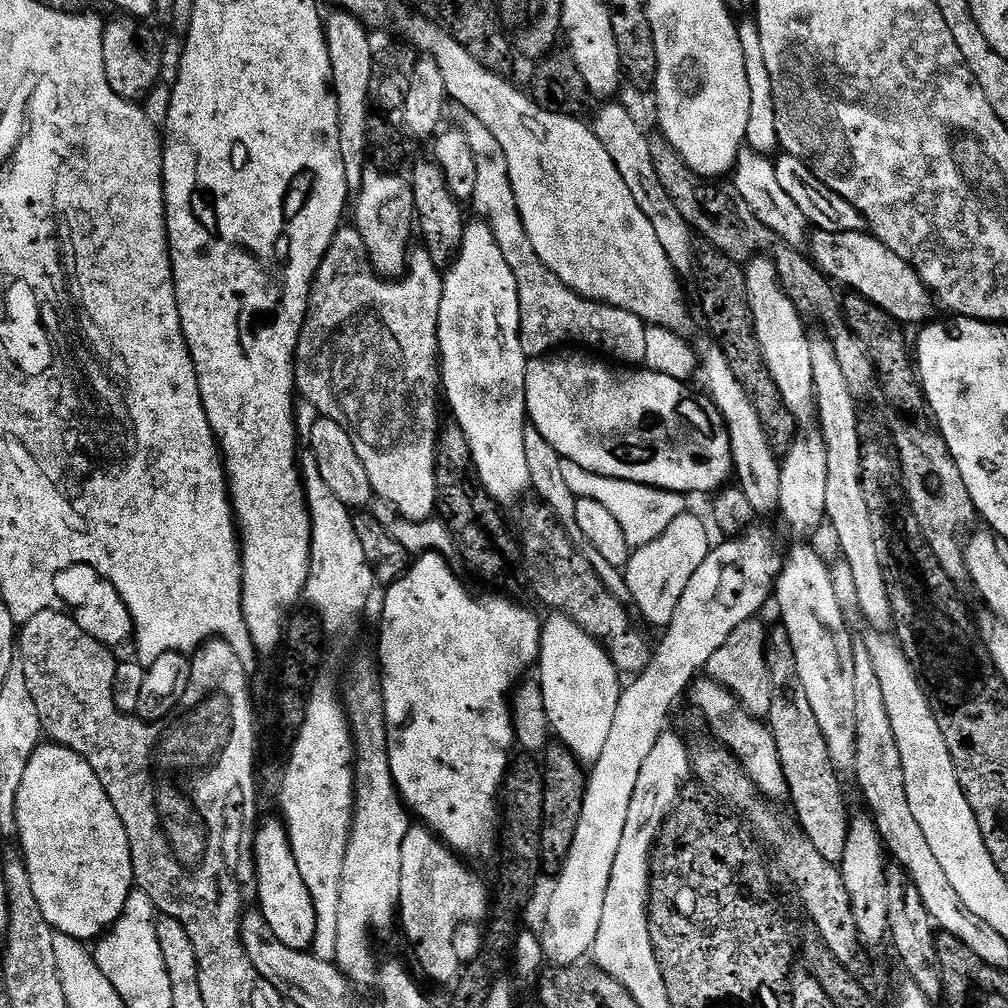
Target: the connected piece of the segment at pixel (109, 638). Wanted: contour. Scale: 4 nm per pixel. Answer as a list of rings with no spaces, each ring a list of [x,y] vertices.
[[[88,565],[64,568],[56,572],[52,579],[52,589],[57,599],[64,603],[72,612],[78,626],[96,638],[102,644],[111,648],[118,647],[126,638],[132,636],[132,616],[121,599],[116,587],[104,580]]]

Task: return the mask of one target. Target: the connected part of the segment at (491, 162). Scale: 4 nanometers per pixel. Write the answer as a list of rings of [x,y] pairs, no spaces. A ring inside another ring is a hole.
[[[471,114],[463,118],[465,120],[464,124],[462,123],[462,131],[466,134],[466,142],[470,142],[470,150],[476,159],[474,192],[470,204],[480,211],[477,213],[492,227],[492,233],[498,242],[498,250],[501,250],[502,258],[506,258],[506,266],[510,266],[514,274],[520,307],[520,345],[525,355],[528,358],[542,356],[555,349],[552,348],[555,344],[572,346],[575,345],[572,336],[584,336],[584,340],[592,340],[592,344],[600,344],[600,340],[604,340],[604,348],[608,348],[608,352],[616,352],[616,358],[624,356],[621,365],[639,365],[636,356],[643,360],[640,352],[644,352],[645,349],[646,324],[628,310],[580,296],[574,289],[567,288],[539,260],[526,230],[523,229],[522,218],[512,196],[502,146],[498,146],[494,134],[490,134],[490,130],[486,130],[486,126],[478,122],[478,118],[474,118]],[[484,186],[488,186],[489,196],[483,196]]]

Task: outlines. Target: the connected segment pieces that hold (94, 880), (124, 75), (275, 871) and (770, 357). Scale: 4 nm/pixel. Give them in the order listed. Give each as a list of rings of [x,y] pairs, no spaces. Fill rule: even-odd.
[[[53,742],[37,744],[26,762],[26,770],[22,770],[22,780],[18,782],[14,815],[14,832],[20,835],[18,852],[30,874],[30,890],[34,890],[42,918],[46,918],[55,931],[76,940],[95,941],[118,918],[118,914],[122,914],[122,906],[126,906],[134,881],[130,846],[122,821],[86,758],[66,745]]]
[[[116,14],[102,28],[102,66],[110,90],[121,101],[136,102],[156,84],[160,76],[160,48],[147,28],[135,16]]]
[[[261,819],[255,825],[252,844],[252,858],[255,864],[255,903],[266,918],[270,930],[274,930],[274,938],[282,942],[282,946],[290,946],[301,950],[311,949],[314,938],[314,906],[310,894],[306,890],[306,882],[302,882],[302,874],[298,874],[298,866],[294,862],[294,854],[288,845],[288,831],[279,819]]]
[[[760,254],[743,265],[748,305],[752,311],[752,325],[756,341],[768,368],[776,393],[785,408],[797,421],[811,417],[814,412],[812,395],[812,371],[810,370],[809,333],[804,333],[804,324],[796,303],[784,292],[776,276],[775,266],[767,255]]]

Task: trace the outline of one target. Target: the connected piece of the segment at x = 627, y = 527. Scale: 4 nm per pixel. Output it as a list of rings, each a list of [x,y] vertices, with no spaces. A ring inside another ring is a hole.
[[[563,458],[558,462],[558,467],[562,469],[562,478],[566,481],[566,486],[570,486],[570,490],[576,497],[585,496],[596,499],[606,510],[610,511],[622,528],[625,542],[632,548],[640,548],[646,542],[658,538],[658,534],[662,534],[662,530],[666,530],[668,523],[678,513],[685,511],[684,500],[686,500],[686,496],[683,492],[671,492],[665,488],[655,488],[649,484],[599,476]]]

